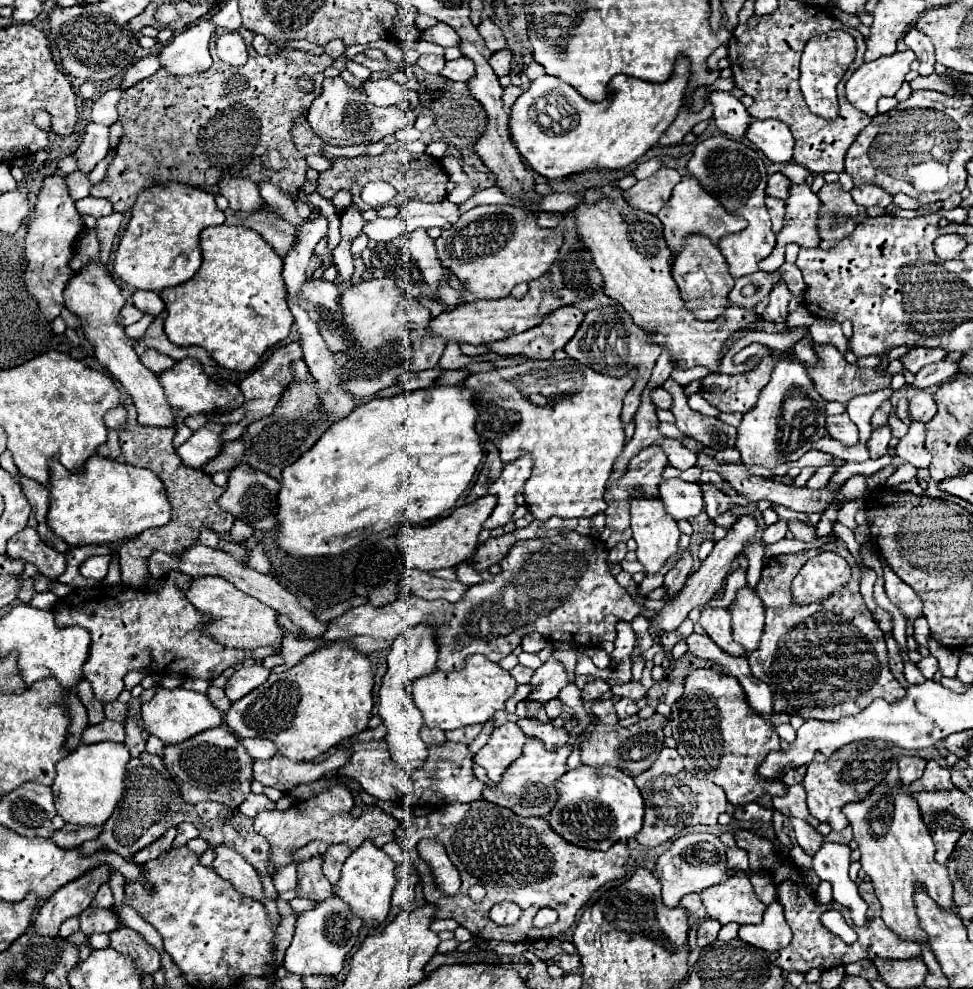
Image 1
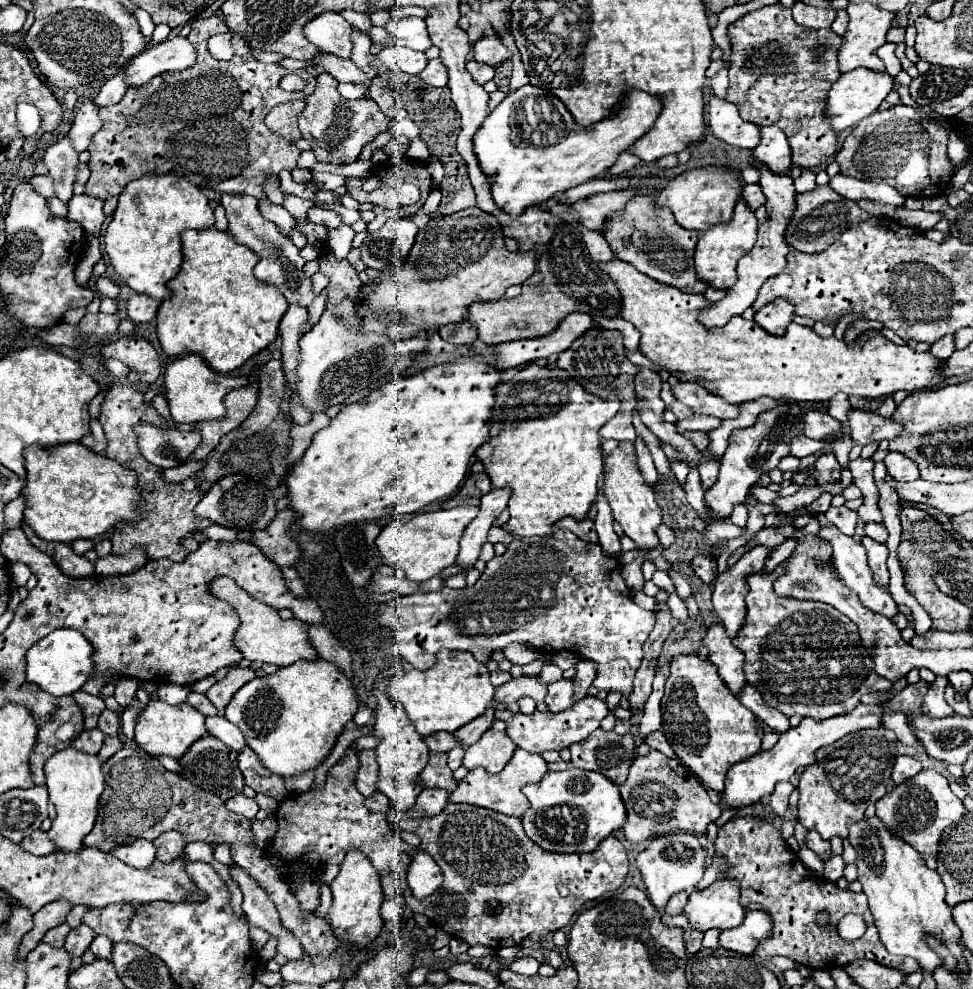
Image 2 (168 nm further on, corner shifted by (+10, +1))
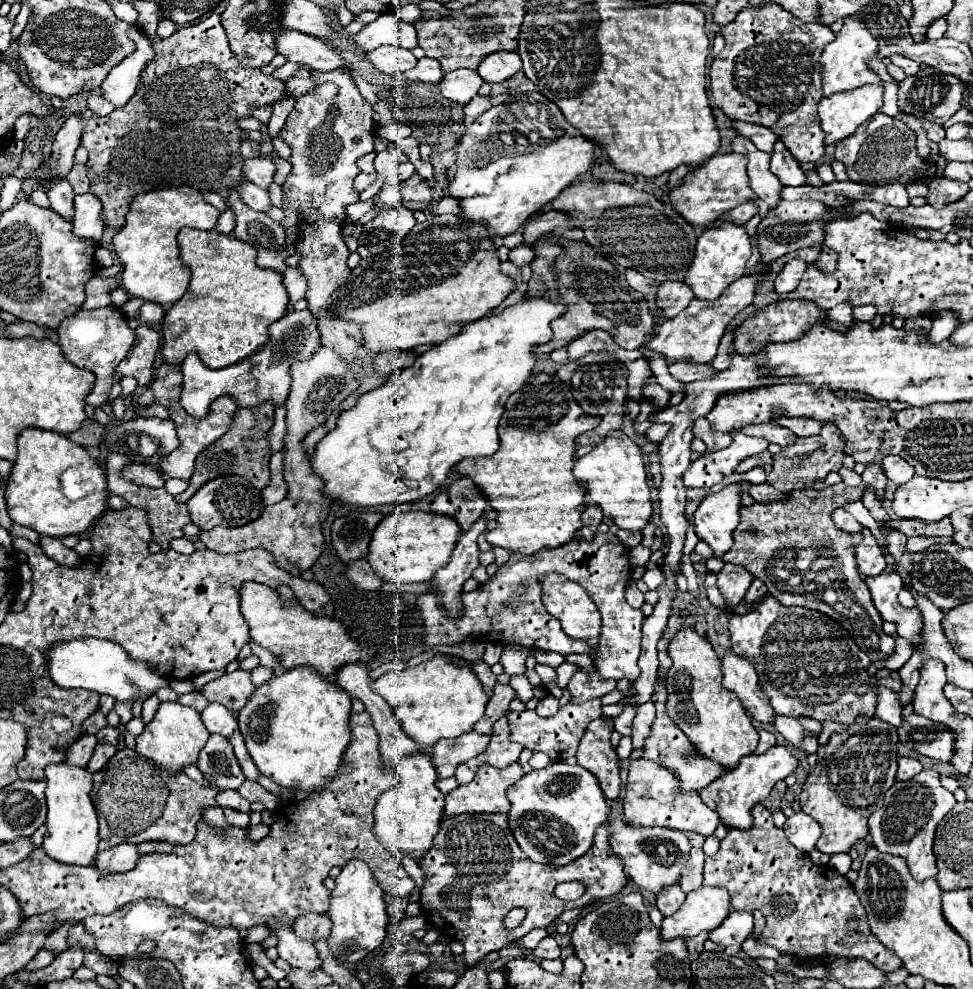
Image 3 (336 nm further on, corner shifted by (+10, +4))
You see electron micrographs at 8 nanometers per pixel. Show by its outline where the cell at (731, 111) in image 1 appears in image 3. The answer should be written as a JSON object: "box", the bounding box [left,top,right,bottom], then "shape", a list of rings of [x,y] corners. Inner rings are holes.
{"box":[732,120,778,152],"shape":[[[732,120],[732,130],[740,136],[750,138],[764,152],[770,152],[774,140],[778,140],[778,136],[774,132],[770,132],[770,128],[762,128],[760,124],[750,124],[744,120]]]}

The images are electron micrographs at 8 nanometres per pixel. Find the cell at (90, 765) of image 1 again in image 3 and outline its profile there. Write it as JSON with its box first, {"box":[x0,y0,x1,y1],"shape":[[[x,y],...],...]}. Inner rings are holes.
{"box":[42,762,98,864],"shape":[[[68,762],[50,764],[46,768],[46,802],[48,802],[48,818],[46,818],[46,834],[42,848],[54,860],[64,864],[92,864],[98,854],[98,816],[90,798],[92,790],[92,772],[82,766],[74,766]]]}

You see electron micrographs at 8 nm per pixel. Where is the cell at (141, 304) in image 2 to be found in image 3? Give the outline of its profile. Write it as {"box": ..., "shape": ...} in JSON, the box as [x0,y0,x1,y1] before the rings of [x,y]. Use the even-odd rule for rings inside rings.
{"box":[138,302,164,324],"shape":[[[144,302],[142,308],[138,310],[138,320],[142,324],[152,324],[164,318],[164,306],[156,304],[156,302]]]}

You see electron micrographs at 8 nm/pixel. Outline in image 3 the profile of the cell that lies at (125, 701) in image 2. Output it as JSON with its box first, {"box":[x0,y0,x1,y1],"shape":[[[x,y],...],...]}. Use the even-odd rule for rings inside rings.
{"box":[114,700,132,724],"shape":[[[126,700],[126,702],[116,702],[116,704],[114,704],[114,710],[118,712],[120,720],[126,724],[126,722],[132,718],[132,700]]]}

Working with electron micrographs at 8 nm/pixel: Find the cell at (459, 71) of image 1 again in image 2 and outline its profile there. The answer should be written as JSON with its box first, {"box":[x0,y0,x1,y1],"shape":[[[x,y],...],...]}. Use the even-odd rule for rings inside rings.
{"box":[418,59,448,87],"shape":[[[440,59],[428,61],[428,65],[420,71],[418,77],[432,87],[446,87],[446,83],[448,83],[448,71]]]}

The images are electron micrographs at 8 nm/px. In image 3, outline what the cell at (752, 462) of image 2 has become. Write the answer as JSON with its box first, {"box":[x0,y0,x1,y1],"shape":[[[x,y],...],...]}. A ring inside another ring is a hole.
{"box":[694,482,742,556],"shape":[[[734,482],[724,486],[718,492],[710,492],[702,498],[700,506],[694,512],[694,524],[696,524],[696,534],[700,540],[704,540],[712,550],[714,556],[722,556],[724,552],[728,552],[732,548],[732,532],[738,526],[740,520],[740,508],[742,508],[742,482]]]}

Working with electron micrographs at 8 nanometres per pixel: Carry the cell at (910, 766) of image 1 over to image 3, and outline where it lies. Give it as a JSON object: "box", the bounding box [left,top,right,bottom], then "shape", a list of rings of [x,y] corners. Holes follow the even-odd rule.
{"box":[896,758,922,780],"shape":[[[898,758],[898,774],[896,780],[910,780],[922,770],[922,764],[916,758]]]}

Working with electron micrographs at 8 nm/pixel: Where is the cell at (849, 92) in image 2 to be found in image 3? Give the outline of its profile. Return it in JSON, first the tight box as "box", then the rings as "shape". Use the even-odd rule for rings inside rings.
{"box":[818,84,884,144],"shape":[[[864,84],[854,90],[836,92],[818,104],[820,126],[826,132],[826,144],[836,144],[854,134],[854,130],[882,108],[884,84]]]}

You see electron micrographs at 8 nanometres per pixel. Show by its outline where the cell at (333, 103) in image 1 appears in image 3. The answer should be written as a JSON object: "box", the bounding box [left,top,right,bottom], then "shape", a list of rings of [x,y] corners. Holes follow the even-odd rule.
{"box":[278,68,384,394],"shape":[[[340,68],[338,72],[311,72],[314,74],[315,88],[306,96],[296,98],[296,106],[290,112],[290,116],[286,118],[284,128],[278,132],[278,138],[282,138],[290,148],[292,148],[292,172],[290,178],[286,180],[286,184],[282,186],[284,192],[284,200],[288,204],[286,212],[286,226],[296,226],[300,230],[300,238],[294,244],[304,258],[300,260],[298,268],[302,270],[302,274],[308,278],[308,292],[306,292],[306,300],[308,300],[308,308],[314,314],[314,318],[318,320],[318,332],[322,336],[322,344],[334,348],[342,360],[346,360],[352,368],[356,378],[360,380],[360,388],[356,392],[364,394],[370,392],[378,386],[384,384],[384,376],[378,376],[378,372],[374,370],[372,362],[376,358],[376,352],[370,352],[364,348],[362,342],[362,332],[360,326],[354,322],[346,322],[340,316],[336,316],[334,312],[330,312],[330,298],[332,294],[348,280],[350,276],[350,268],[346,266],[346,260],[350,256],[342,236],[340,236],[340,228],[346,222],[346,206],[350,202],[358,202],[358,192],[354,192],[352,184],[354,178],[358,176],[358,168],[356,168],[356,160],[368,152],[372,152],[374,148],[374,138],[376,138],[376,124],[372,120],[372,104],[366,102],[362,98],[362,94],[358,92],[358,88],[352,82],[350,70]]]}

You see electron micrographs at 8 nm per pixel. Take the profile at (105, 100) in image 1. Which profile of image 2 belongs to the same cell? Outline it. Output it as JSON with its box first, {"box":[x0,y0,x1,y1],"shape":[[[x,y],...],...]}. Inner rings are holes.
{"box":[68,101,102,151],"shape":[[[88,101],[84,103],[76,117],[74,117],[74,123],[72,123],[72,129],[68,131],[68,139],[72,141],[72,147],[76,151],[86,151],[88,145],[90,145],[90,139],[92,135],[102,127],[102,121],[98,117],[98,107]]]}

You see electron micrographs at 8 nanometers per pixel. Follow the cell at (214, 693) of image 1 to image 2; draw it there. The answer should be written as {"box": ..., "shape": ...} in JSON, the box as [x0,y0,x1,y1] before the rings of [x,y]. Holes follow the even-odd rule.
{"box":[186,693,221,716],"shape":[[[190,693],[188,695],[188,699],[186,699],[186,703],[188,705],[192,705],[194,709],[198,709],[202,715],[205,716],[214,716],[214,715],[221,715],[221,713],[208,701],[208,697],[206,695],[202,695],[202,693]]]}

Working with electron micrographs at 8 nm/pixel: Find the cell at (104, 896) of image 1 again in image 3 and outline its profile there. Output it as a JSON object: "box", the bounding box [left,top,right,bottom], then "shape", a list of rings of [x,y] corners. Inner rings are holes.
{"box":[44,922,74,952],"shape":[[[66,922],[64,926],[60,926],[54,932],[50,932],[50,936],[46,938],[44,948],[46,950],[54,950],[54,952],[64,952],[68,948],[68,930],[72,926],[74,926],[74,922]]]}

